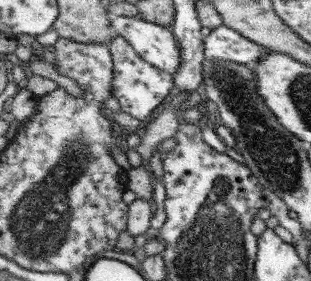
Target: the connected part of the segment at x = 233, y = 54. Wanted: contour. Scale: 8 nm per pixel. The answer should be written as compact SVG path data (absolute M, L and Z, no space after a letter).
M226 23L212 30L206 37L206 57L213 60L235 61L241 64L255 65L269 52L266 48Z

